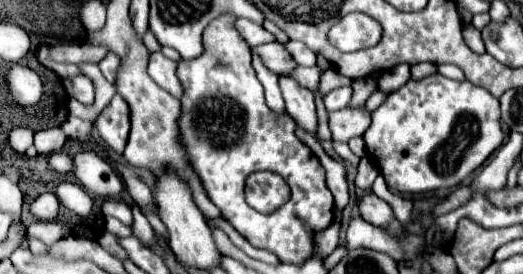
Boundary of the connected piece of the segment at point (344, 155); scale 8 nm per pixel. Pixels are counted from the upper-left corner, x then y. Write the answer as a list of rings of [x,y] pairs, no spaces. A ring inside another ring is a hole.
[[[335,143],[335,151],[337,151],[337,155],[339,155],[343,161],[351,163],[353,167],[357,167],[357,163],[359,163],[359,157],[355,157],[355,155],[351,153],[351,149],[347,147],[347,143]]]

